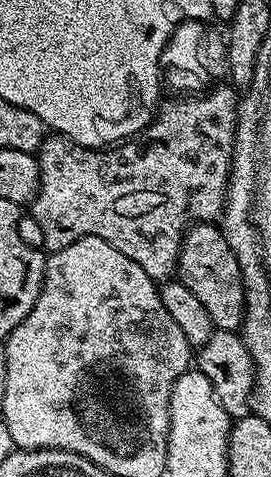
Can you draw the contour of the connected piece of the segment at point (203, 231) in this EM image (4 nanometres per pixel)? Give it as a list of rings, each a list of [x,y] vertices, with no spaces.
[[[195,223],[186,230],[182,236],[176,277],[192,295],[196,295],[196,299],[200,299],[214,329],[241,330],[246,304],[240,263],[236,263],[236,255],[232,255],[232,247],[228,247],[228,239],[224,239],[217,224]]]

